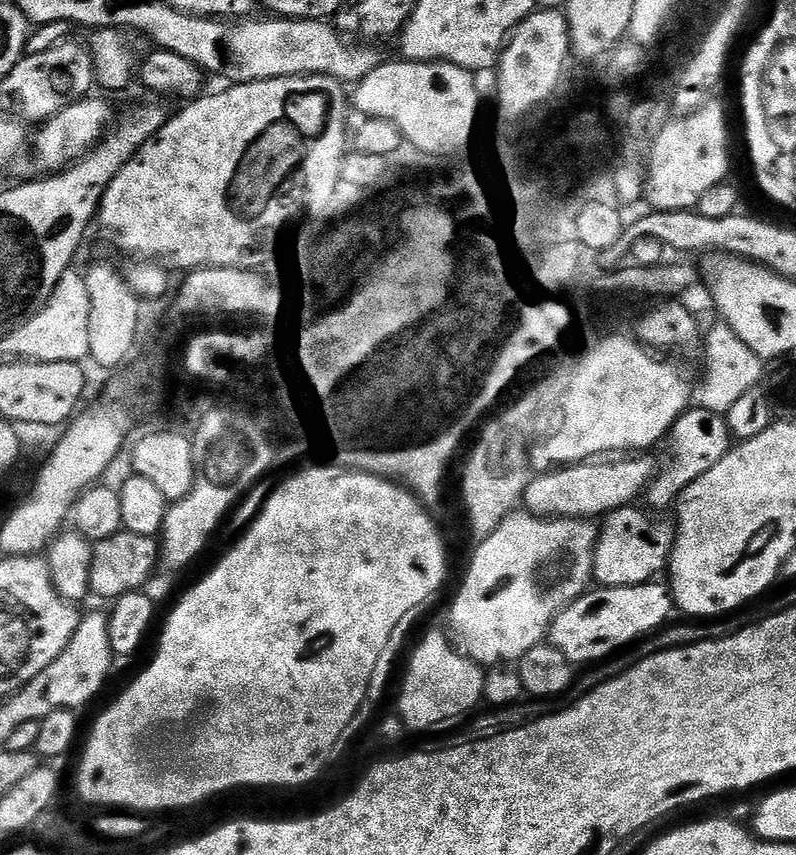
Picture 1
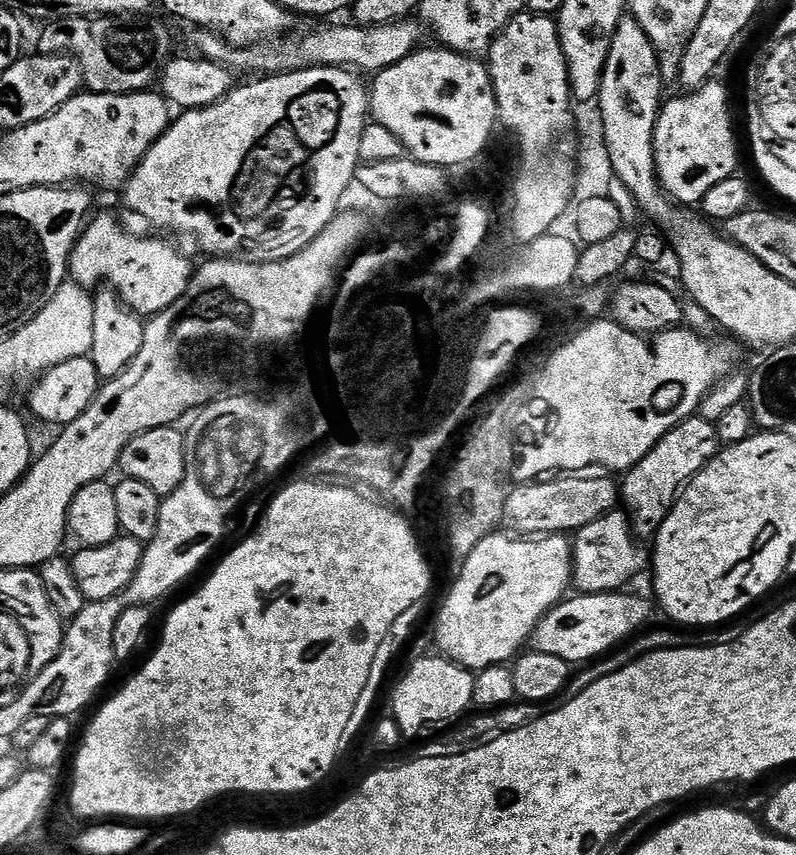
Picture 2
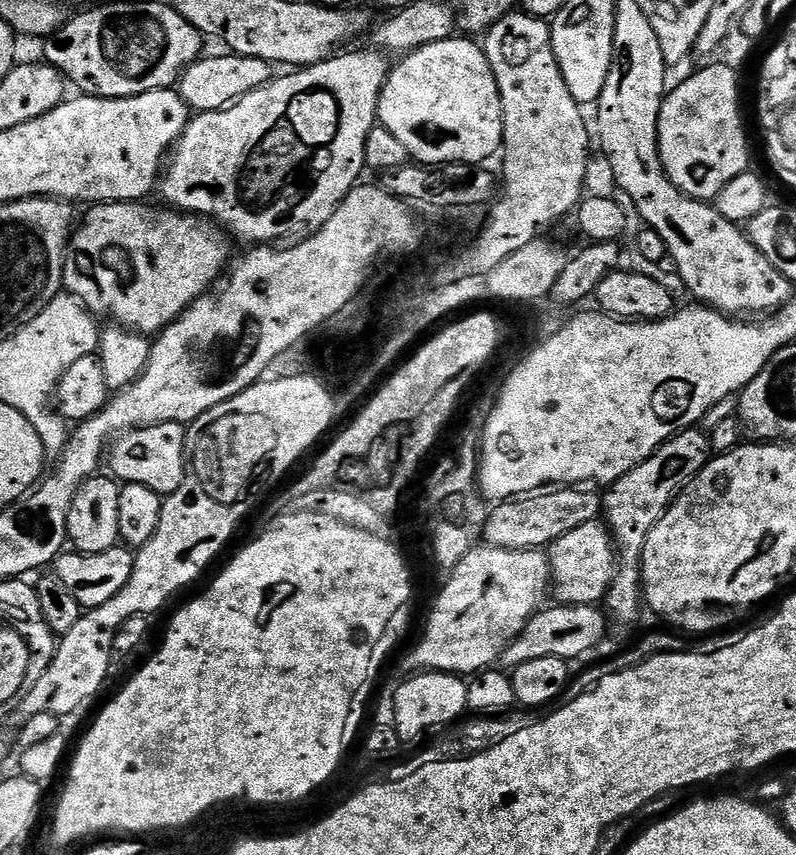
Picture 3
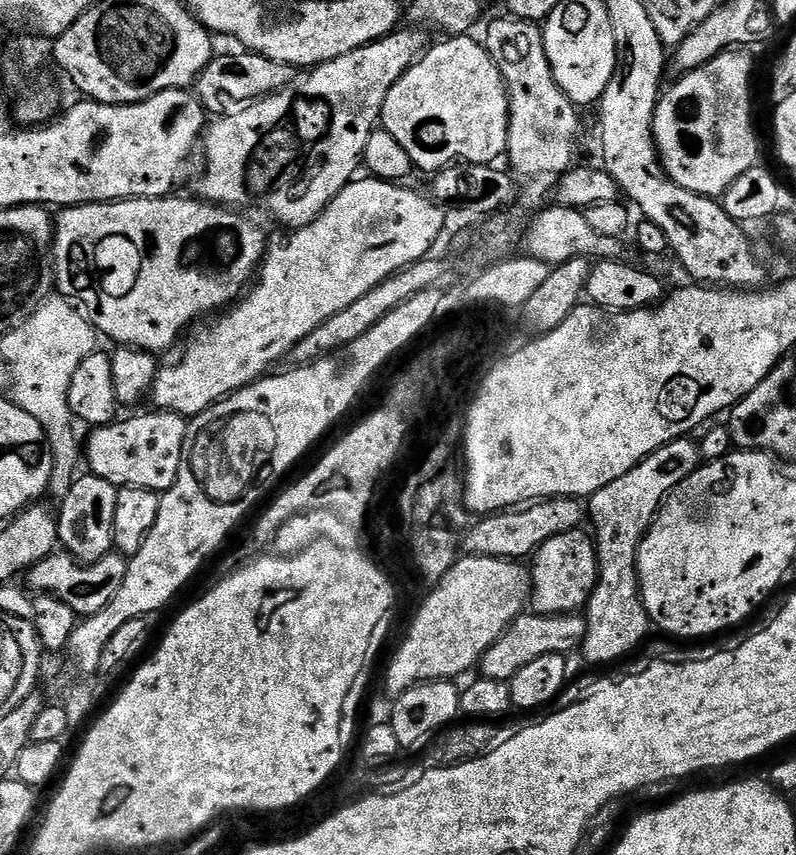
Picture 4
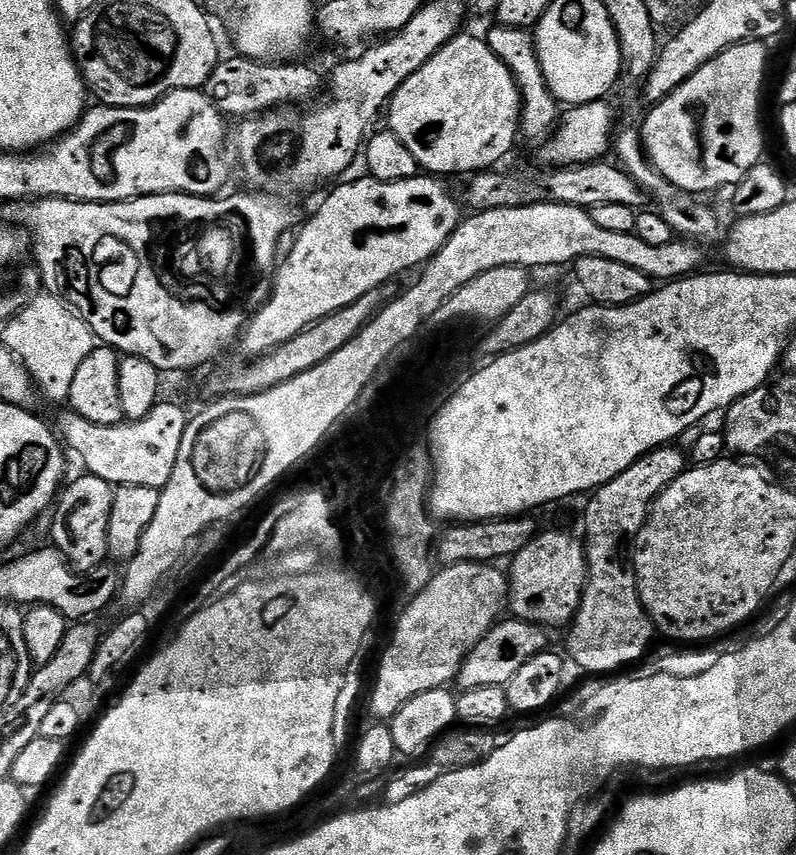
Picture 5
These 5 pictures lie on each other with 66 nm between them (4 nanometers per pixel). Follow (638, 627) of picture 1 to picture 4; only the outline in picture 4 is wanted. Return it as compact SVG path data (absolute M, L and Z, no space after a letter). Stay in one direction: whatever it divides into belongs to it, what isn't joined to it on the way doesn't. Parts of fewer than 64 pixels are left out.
M522 614L505 632L500 635L498 642L486 650L486 654L480 659L478 668L485 680L511 681L522 666L542 658L546 654L558 654L564 656L581 647L586 634L584 616L569 614L567 616L538 616L535 614Z

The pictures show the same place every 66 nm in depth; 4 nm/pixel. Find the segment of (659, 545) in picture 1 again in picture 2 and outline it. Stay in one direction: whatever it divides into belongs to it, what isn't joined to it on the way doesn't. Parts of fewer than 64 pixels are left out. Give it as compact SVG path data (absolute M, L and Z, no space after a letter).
M620 510L606 513L602 518L590 522L590 526L582 526L574 534L575 591L589 596L627 589L627 584L650 564L649 553L643 552L639 543L641 541L633 529L631 519Z

